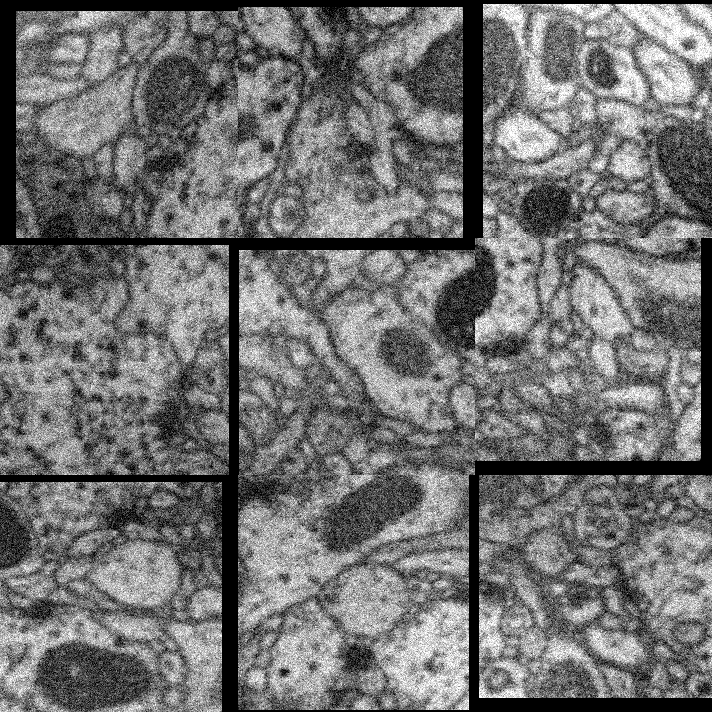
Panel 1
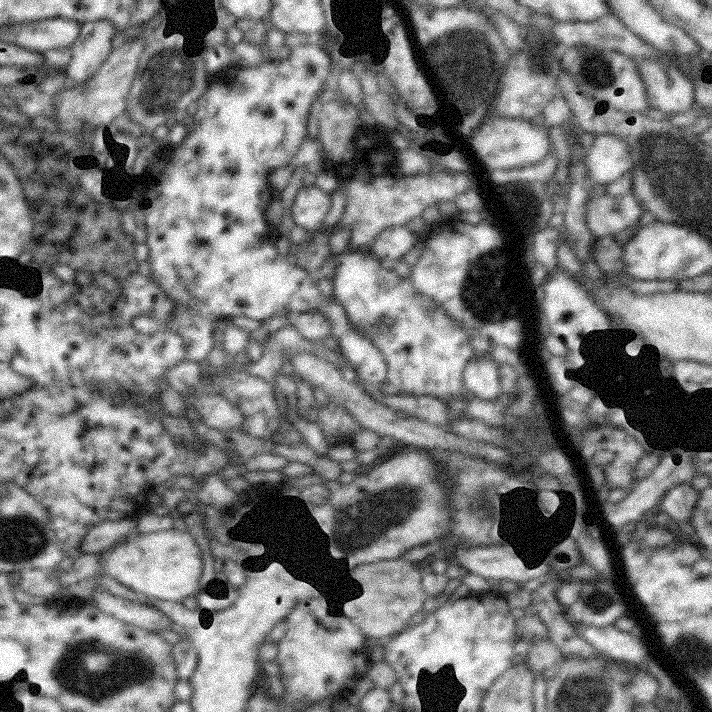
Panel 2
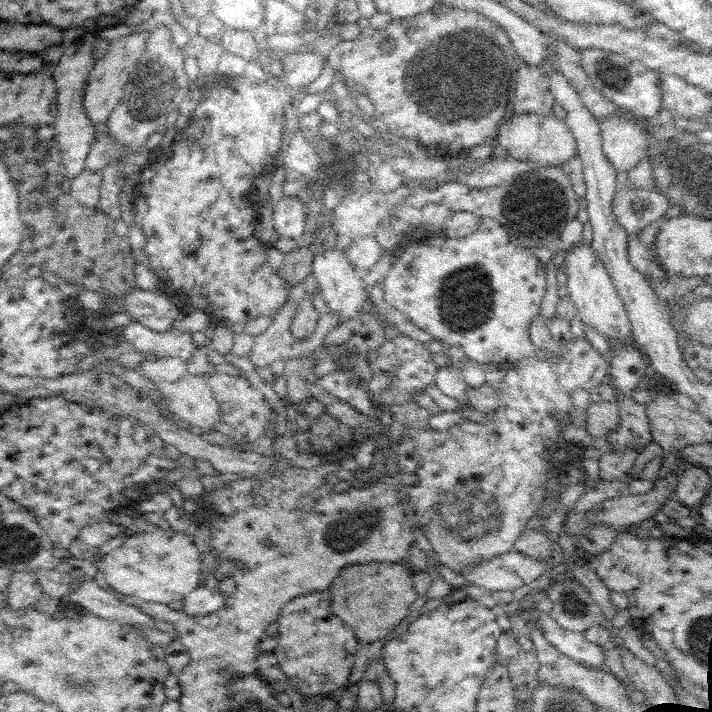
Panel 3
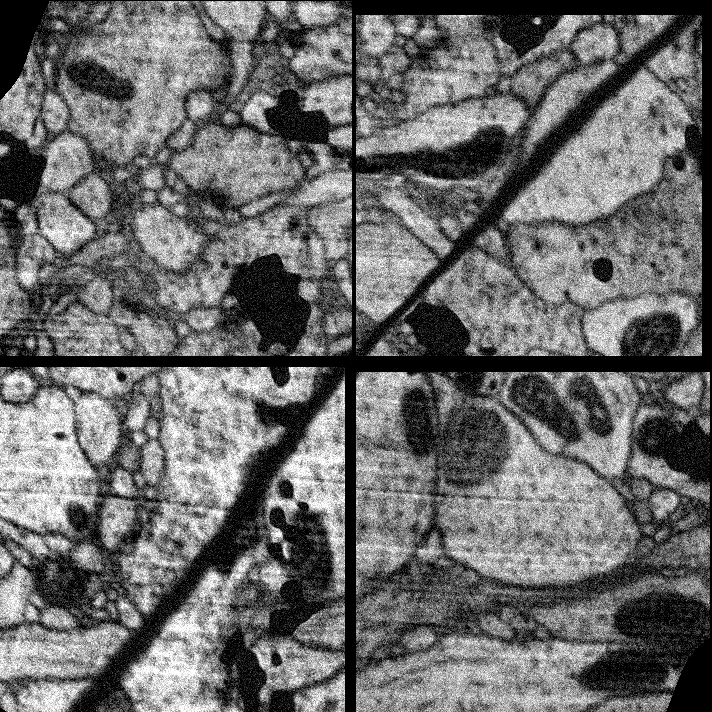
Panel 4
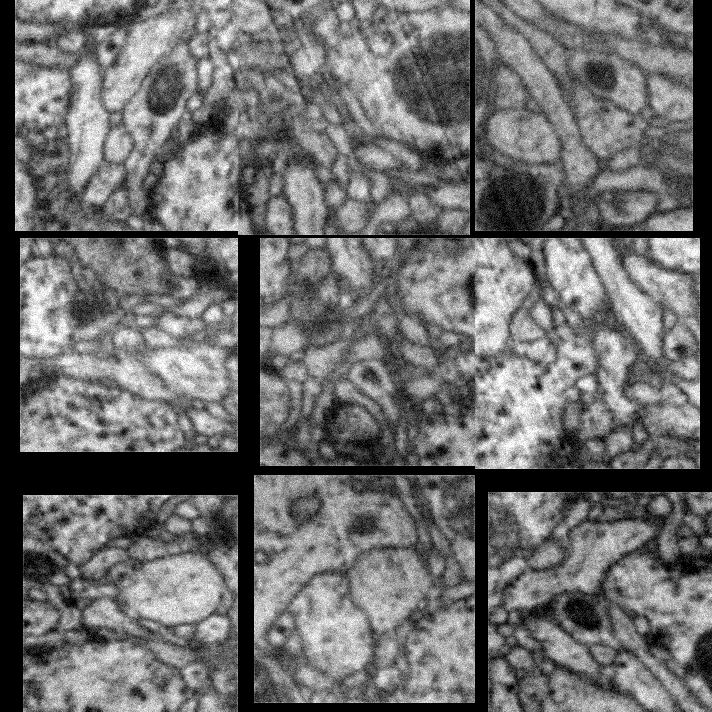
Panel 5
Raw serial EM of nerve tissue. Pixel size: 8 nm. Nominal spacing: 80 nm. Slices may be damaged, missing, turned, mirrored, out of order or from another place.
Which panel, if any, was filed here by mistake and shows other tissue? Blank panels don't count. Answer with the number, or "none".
4

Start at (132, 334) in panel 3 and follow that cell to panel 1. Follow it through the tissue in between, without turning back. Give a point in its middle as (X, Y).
(190, 260)

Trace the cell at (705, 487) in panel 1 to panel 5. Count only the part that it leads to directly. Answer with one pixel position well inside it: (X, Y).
(702, 496)

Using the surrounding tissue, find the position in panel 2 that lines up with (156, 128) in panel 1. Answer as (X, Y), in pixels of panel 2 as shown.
(152, 114)

